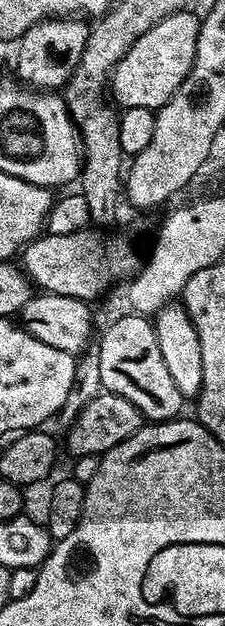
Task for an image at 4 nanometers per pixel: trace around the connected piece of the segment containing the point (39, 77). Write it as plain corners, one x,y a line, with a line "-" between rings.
50,17
48,21
38,21
31,26
22,37
17,38
17,77
18,82
38,91
61,91
69,81
79,63
79,55
83,55
83,47
87,43
90,26
84,20
73,17

